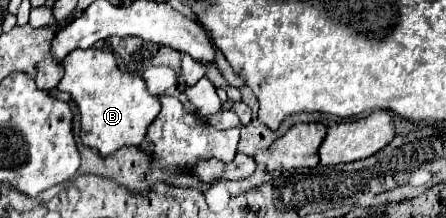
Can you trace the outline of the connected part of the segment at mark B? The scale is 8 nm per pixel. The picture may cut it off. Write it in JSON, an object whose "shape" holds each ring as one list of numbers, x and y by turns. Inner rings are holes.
{"shape":[[75,49,63,61,63,77,57,85,59,91,71,95,79,109,81,143,93,147,107,157,121,147,139,147,145,141,145,129,157,117,161,105,157,97,149,95,145,81,117,69,115,57,107,49]]}

